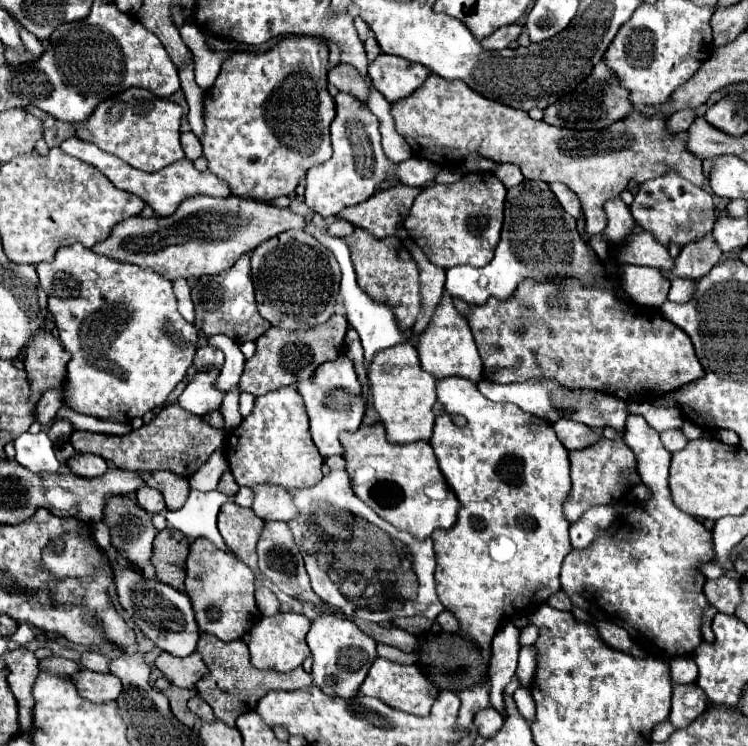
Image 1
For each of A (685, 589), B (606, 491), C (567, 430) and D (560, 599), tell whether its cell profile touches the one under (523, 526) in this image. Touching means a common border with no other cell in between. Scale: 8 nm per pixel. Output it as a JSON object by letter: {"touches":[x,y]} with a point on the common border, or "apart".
{"A":{"touches":[561,568]},"B":{"touches":[570,489]},"C":{"touches":[558,438]},"D":{"touches":[552,594]}}

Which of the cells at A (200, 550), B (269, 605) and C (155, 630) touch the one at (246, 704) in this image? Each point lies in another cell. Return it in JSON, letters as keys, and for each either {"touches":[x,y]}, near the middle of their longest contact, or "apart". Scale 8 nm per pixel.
{"A":{"touches":[220,639]},"B":"apart","C":{"touches":[197,642]}}

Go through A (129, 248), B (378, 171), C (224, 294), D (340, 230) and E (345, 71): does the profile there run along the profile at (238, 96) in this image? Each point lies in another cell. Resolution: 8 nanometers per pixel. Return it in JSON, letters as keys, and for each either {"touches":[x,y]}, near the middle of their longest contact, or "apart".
{"A":{"touches":[249,198]},"B":{"touches":[329,141]},"C":"apart","D":"apart","E":{"touches":[327,74]}}

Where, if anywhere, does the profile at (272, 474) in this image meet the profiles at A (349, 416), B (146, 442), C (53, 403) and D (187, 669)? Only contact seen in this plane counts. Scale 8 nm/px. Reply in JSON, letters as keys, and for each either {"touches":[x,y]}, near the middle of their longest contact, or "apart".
{"A":{"touches":[308,422]},"B":{"touches":[223,440]},"C":"apart","D":"apart"}

